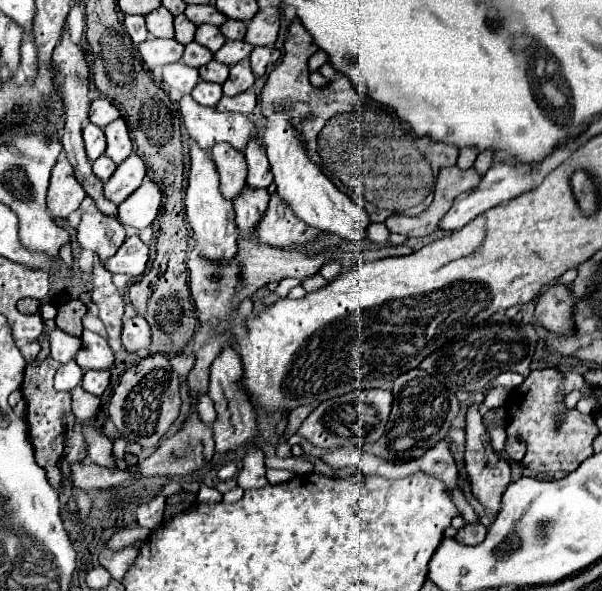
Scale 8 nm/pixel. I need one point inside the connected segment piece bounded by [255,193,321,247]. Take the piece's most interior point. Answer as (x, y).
(279, 228)

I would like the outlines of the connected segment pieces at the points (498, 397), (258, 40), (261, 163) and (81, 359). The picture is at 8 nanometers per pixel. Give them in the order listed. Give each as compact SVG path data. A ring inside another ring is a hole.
M495 387L490 389L483 399L483 405L487 409L493 409L501 406L507 399L508 392L503 387Z
M267 7L261 9L247 25L247 35L243 41L251 43L253 47L271 47L277 41L279 33L279 9Z
M251 141L245 151L245 159L247 159L247 169L249 169L247 189L267 189L273 183L273 175L271 175L269 161L263 149Z
M83 331L81 349L75 355L75 363L83 369L109 369L113 365L113 353L103 337L93 331Z

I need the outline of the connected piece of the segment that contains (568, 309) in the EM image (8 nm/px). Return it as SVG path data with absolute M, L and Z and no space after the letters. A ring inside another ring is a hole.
M551 285L545 293L541 293L535 309L535 319L543 323L545 329L555 333L571 333L573 331L573 297L569 287Z

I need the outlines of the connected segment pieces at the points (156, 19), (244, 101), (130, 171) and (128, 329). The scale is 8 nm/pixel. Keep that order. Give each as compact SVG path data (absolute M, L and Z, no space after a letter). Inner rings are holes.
M159 7L153 13L145 15L145 23L147 23L147 31L153 37L171 39L175 35L175 31L173 31L173 15L165 7Z
M249 89L245 93L239 93L235 97L221 97L221 101L215 105L217 111L239 111L239 113L251 113L255 109L257 97Z
M131 153L129 159L125 159L115 169L111 179L107 183L103 183L103 195L109 201L113 201L115 205L119 205L141 185L145 175L147 175L147 167L145 167L143 159L135 153Z
M137 315L129 321L125 321L121 341L129 353L137 353L139 349L147 349L151 345L151 329L149 329L149 323L145 321L145 317Z

